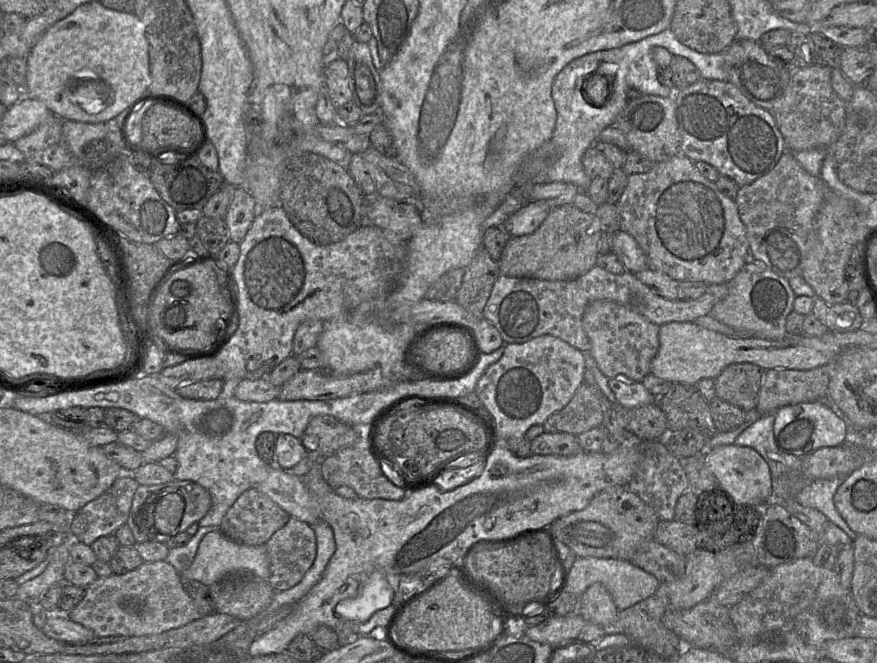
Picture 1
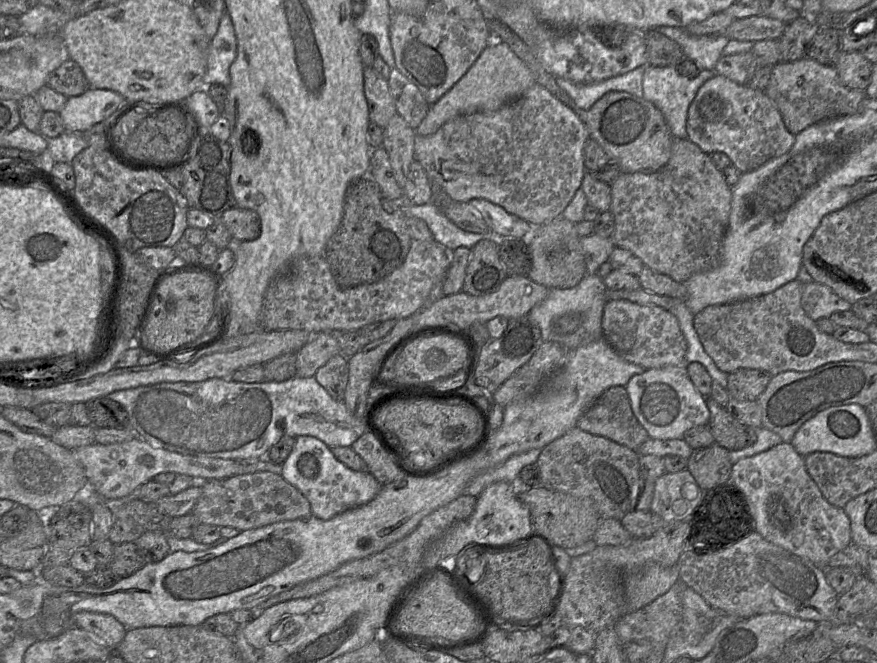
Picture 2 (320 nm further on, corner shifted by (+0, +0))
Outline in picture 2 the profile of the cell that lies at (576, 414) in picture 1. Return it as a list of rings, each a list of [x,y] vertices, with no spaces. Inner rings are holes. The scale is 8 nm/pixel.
[[[624,386],[606,389],[579,417],[576,427],[594,435],[606,437],[636,451],[650,438],[631,409],[628,392]]]

